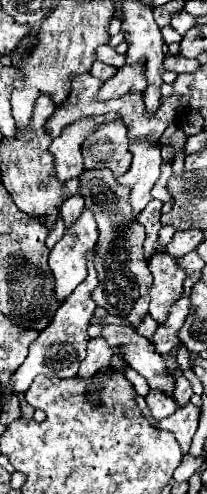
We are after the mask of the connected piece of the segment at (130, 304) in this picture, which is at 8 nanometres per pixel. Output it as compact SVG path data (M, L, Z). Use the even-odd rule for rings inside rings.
M86 169L80 177L80 193L84 197L84 209L94 213L100 237L96 243L94 267L100 279L96 287L94 301L108 309L108 313L118 315L128 321L130 327L136 327L142 315L148 313L148 291L152 287L152 273L144 259L144 227L132 217L130 207L130 187L124 187L116 181L110 169Z

